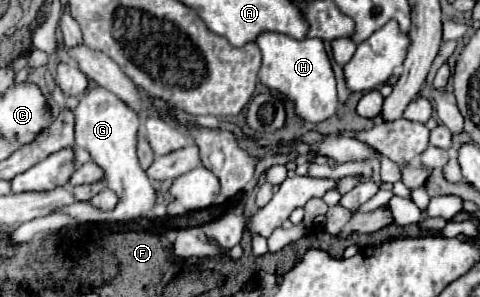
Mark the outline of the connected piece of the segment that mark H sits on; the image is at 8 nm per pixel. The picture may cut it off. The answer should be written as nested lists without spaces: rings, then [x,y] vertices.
[[[263,32],[259,34],[255,44],[261,48],[263,54],[263,64],[259,70],[261,84],[289,96],[295,102],[297,114],[307,122],[323,122],[335,114],[337,108],[335,76],[331,70],[329,56],[323,48],[323,40],[319,38],[295,40],[279,32]]]

